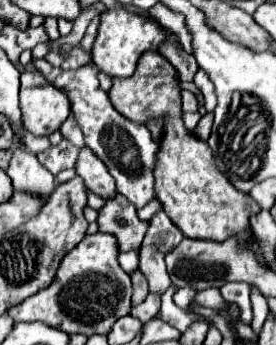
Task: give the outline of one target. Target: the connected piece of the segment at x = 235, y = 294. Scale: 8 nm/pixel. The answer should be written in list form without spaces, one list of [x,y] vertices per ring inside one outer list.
[[[227,282],[220,288],[221,295],[229,302],[236,303],[240,308],[240,318],[247,326],[251,326],[250,285],[245,282]]]

